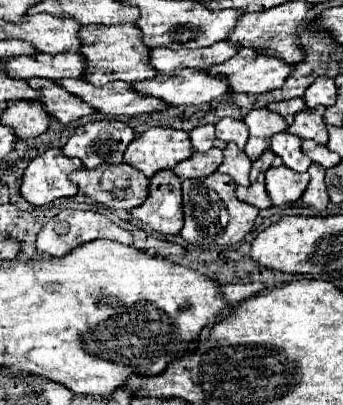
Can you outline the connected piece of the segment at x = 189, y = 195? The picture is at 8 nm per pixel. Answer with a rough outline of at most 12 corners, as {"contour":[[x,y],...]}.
{"contour":[[214,172],[184,180],[180,236],[202,248],[240,242],[258,208]]}

